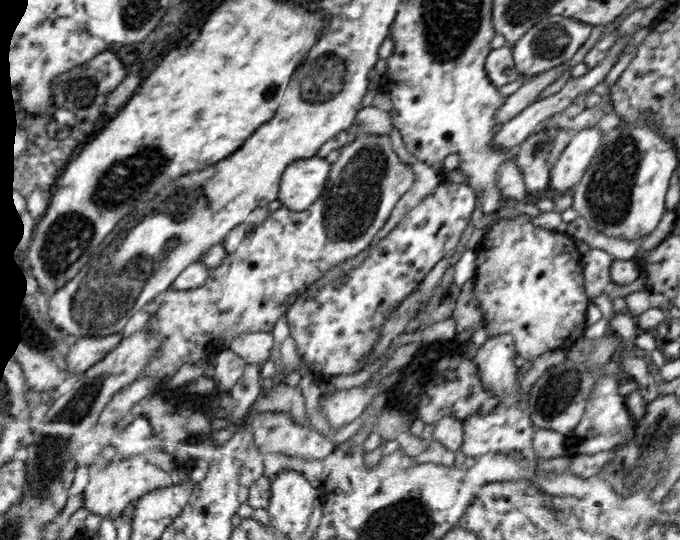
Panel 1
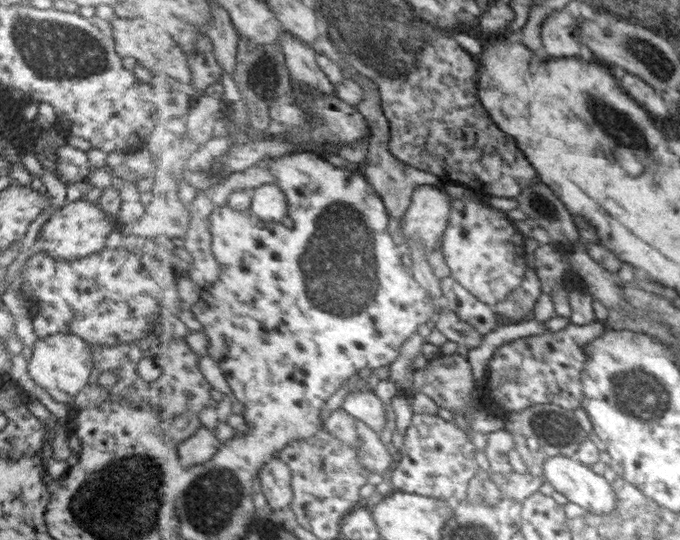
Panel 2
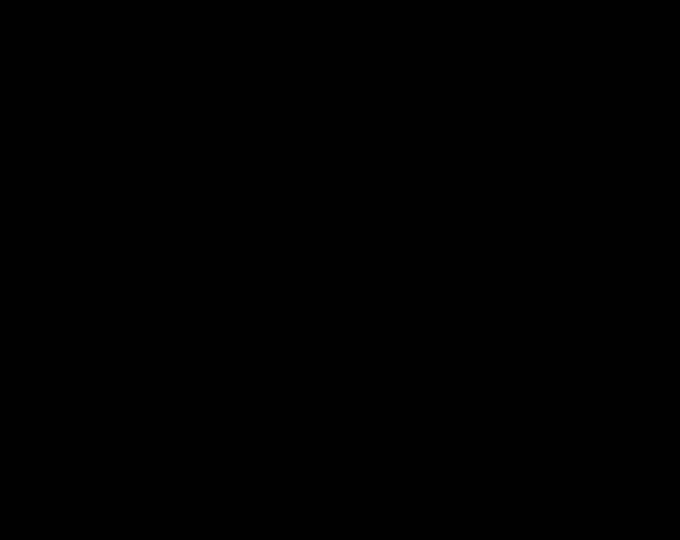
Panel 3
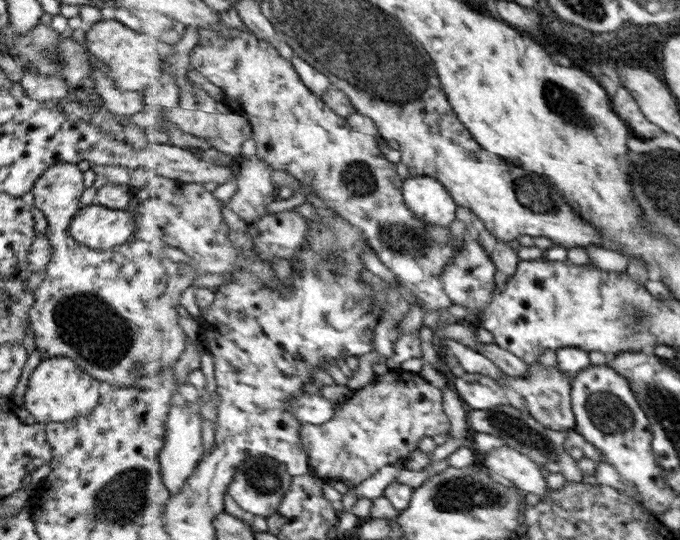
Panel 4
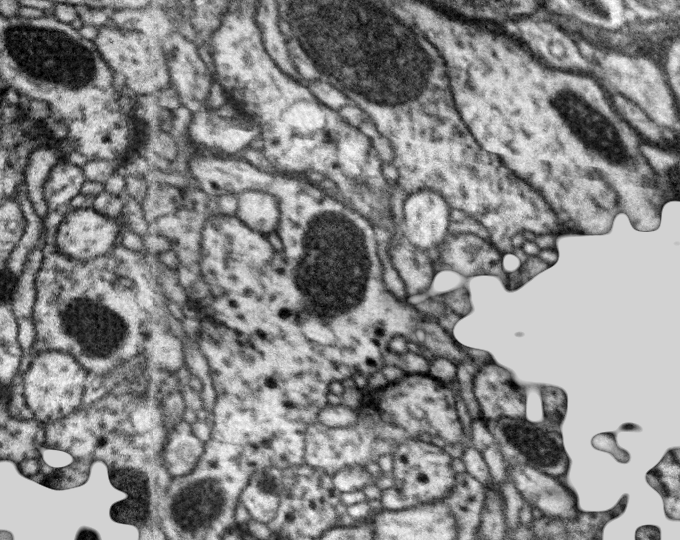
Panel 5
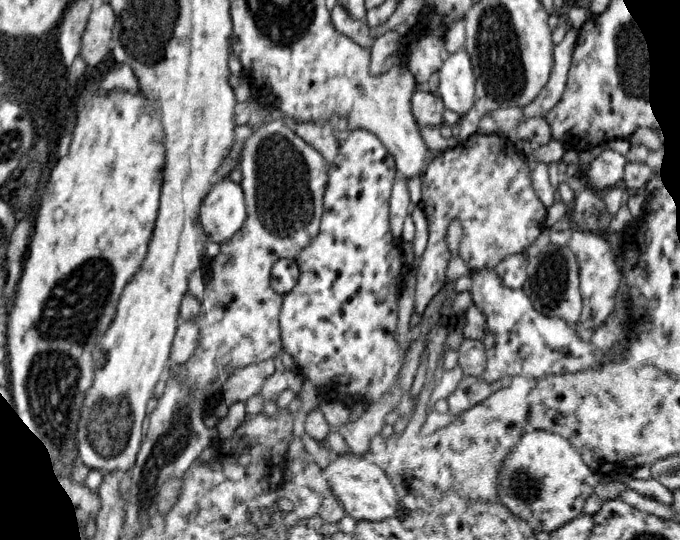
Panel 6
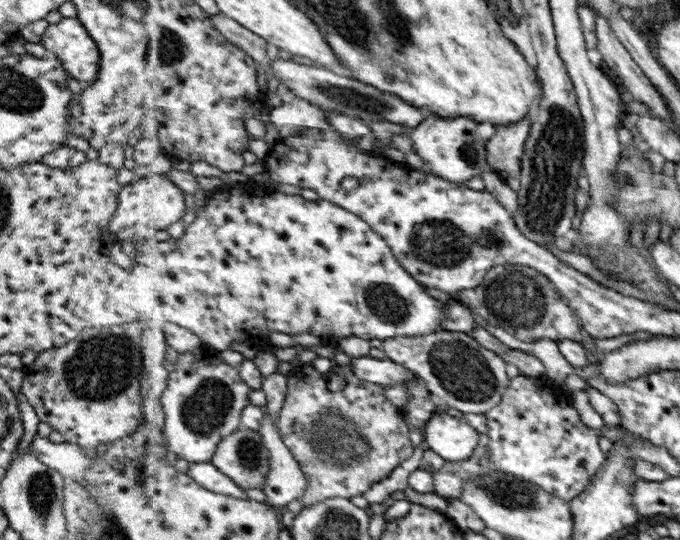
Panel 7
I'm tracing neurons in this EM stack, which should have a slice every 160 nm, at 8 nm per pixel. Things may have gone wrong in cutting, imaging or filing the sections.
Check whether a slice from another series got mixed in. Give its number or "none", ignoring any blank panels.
none

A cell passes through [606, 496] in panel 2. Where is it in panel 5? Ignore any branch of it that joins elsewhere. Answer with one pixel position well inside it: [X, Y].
[554, 499]

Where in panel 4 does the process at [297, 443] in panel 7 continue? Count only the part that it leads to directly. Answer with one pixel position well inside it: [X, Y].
[379, 426]

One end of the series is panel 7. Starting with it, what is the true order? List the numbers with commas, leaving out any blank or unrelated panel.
7, 6, 1, 4, 5, 2

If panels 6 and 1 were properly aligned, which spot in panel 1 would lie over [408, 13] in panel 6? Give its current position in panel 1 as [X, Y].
[554, 91]

